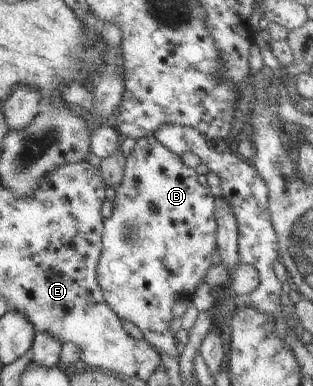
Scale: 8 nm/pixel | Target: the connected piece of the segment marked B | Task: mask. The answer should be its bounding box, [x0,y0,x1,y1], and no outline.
[96,136,217,360]

